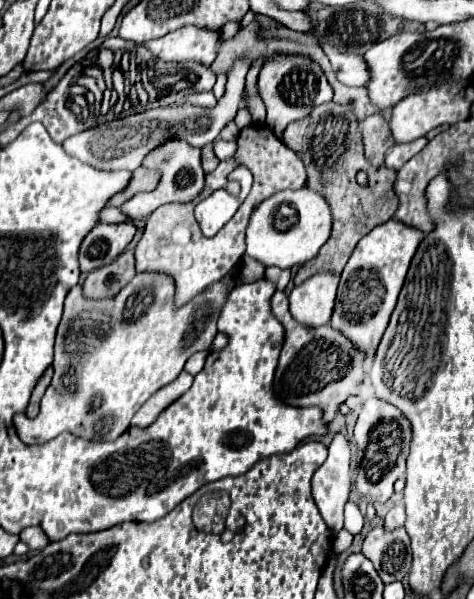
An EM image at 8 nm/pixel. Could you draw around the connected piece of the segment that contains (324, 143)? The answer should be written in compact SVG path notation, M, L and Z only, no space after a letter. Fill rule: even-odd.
M333 101L315 107L307 119L291 123L283 133L283 143L289 149L293 149L299 155L299 159L305 163L307 169L305 187L315 193L323 193L333 213L333 229L331 229L331 237L327 239L327 245L323 245L319 257L307 261L307 265L301 265L301 269L295 275L295 285L303 283L307 277L315 273L341 273L357 241L365 237L381 221L389 221L397 209L399 199L393 191L397 171L387 169L385 165L381 167L369 165L363 157L363 145L359 153L359 141L361 135L357 135L357 119L353 111ZM359 171L367 173L369 177L367 185L357 183L355 177Z

